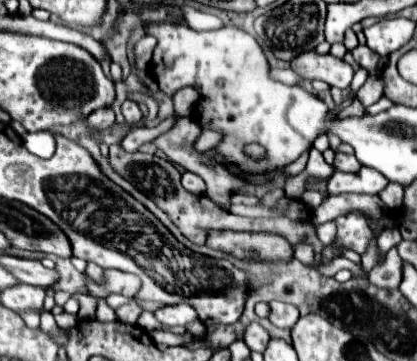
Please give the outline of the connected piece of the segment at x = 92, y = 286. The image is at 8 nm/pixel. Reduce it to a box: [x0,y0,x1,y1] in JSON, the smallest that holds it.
[88,269,140,297]

